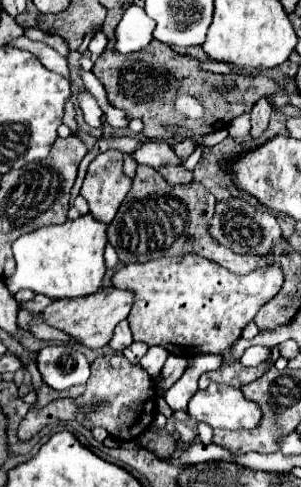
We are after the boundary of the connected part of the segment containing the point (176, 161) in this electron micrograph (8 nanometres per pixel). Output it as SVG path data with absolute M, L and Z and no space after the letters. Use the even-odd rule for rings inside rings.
M145 142L133 152L133 158L139 164L149 164L151 168L161 166L181 166L183 160L173 152L173 146L167 142Z

